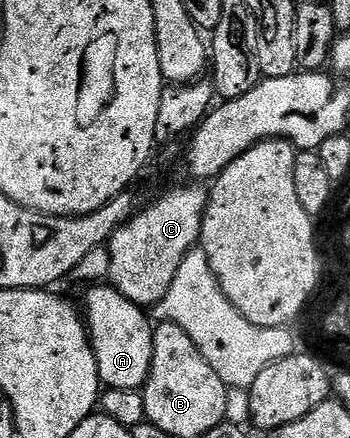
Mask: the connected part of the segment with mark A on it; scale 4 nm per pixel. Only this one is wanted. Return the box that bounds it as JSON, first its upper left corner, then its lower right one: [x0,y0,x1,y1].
[84,282,154,390]

